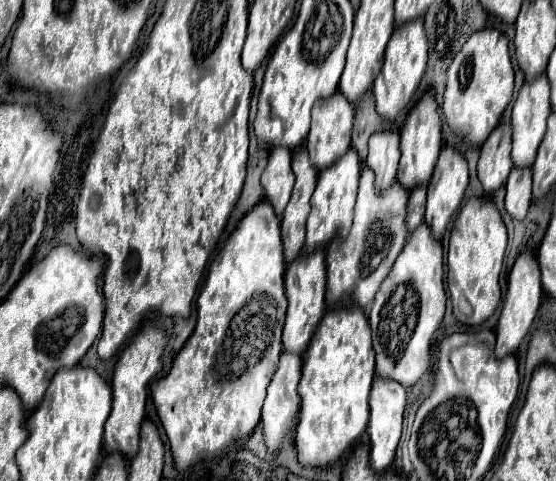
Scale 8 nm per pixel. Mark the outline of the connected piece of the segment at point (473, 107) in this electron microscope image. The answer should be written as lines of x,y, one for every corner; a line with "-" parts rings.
483,29
473,33
447,71
443,113
451,129
459,131
471,145
481,147
513,97
513,79
509,41
505,33
499,29

